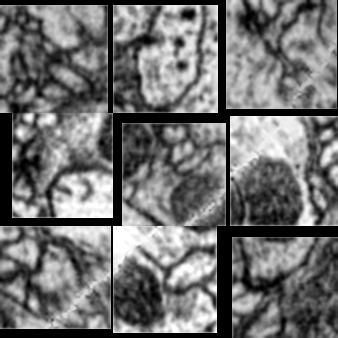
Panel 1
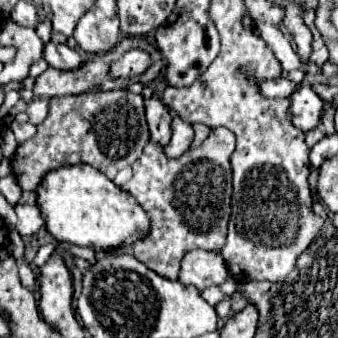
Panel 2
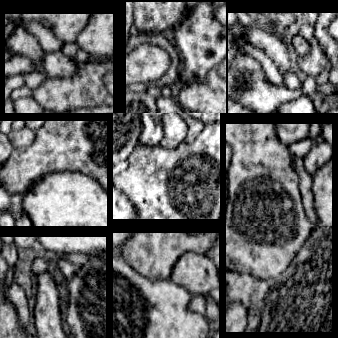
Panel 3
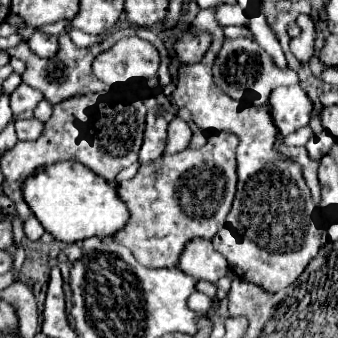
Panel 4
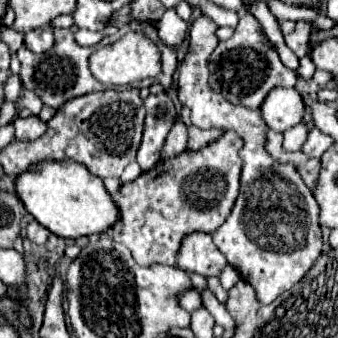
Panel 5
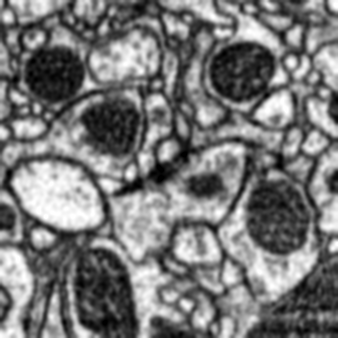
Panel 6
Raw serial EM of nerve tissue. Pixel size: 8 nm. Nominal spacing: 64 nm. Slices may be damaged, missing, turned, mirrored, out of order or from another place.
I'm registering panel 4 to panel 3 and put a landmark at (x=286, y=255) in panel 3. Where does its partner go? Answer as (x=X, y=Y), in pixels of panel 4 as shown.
(x=293, y=262)

